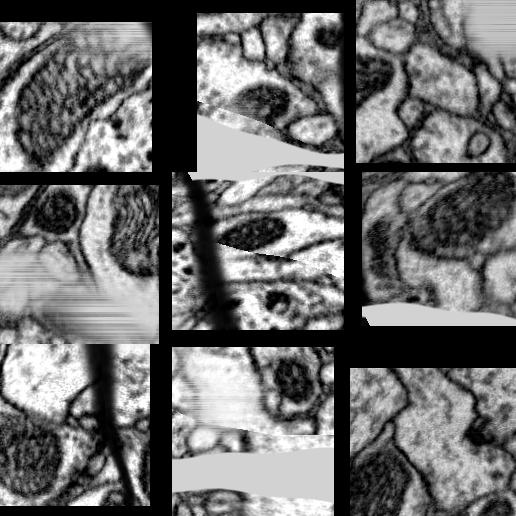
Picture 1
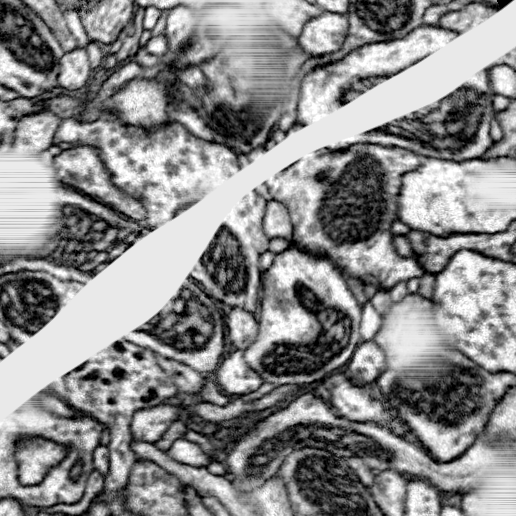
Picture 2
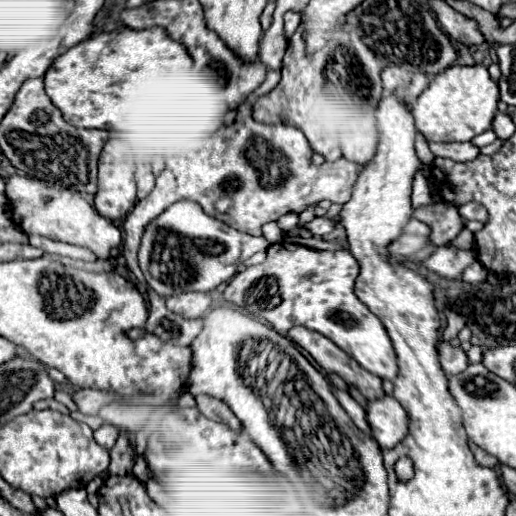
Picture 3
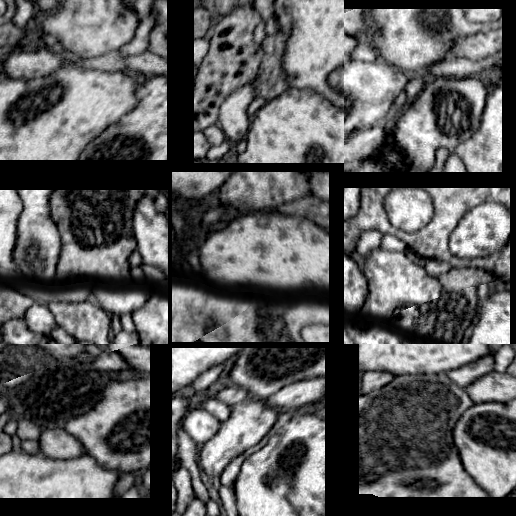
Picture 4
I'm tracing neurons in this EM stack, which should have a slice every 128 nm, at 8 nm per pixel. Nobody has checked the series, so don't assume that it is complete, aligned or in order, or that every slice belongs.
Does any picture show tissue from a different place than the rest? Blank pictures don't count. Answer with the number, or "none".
none

